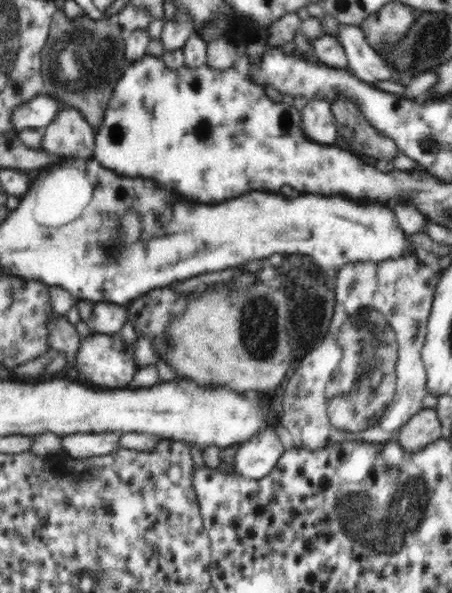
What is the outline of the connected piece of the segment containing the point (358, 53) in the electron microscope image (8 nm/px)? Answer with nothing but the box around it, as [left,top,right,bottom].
[337,23,413,86]

